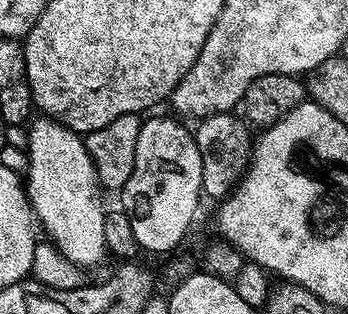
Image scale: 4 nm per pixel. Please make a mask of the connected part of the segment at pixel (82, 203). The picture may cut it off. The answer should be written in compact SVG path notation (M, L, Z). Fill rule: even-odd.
M40 116L37 119L36 123L33 121L27 127L28 146L26 145L28 156L26 189L35 221L43 233L44 230L48 233L47 241L52 243L66 260L81 268L96 266L104 258L104 245L107 244L108 238L104 235L104 202L100 199L102 187L94 164L90 160L90 152L86 148L84 138L75 134L73 130L68 130L61 122L53 122L47 116Z

